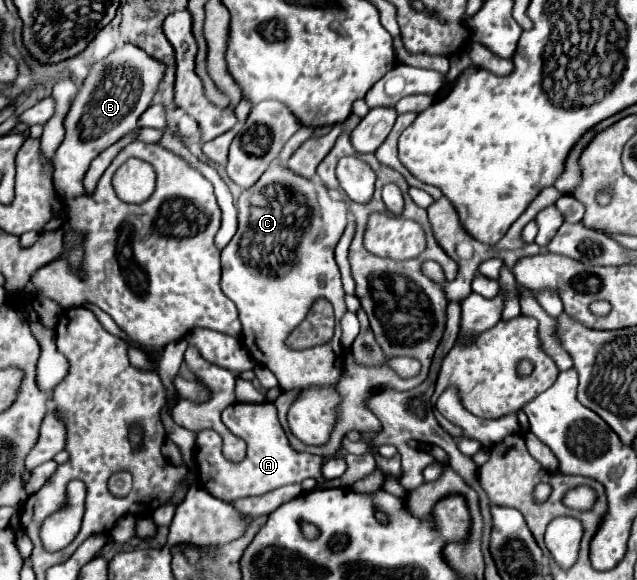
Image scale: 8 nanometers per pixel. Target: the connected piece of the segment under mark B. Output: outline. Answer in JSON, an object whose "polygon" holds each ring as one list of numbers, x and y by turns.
{"polygon":[[122,44,104,62,92,66,64,120,64,142,54,156,53,182,56,192,62,198,76,198,84,194,82,178,90,162,102,150,136,128,136,120,150,106,162,76,164,64,150,58,146,52,132,44]]}

